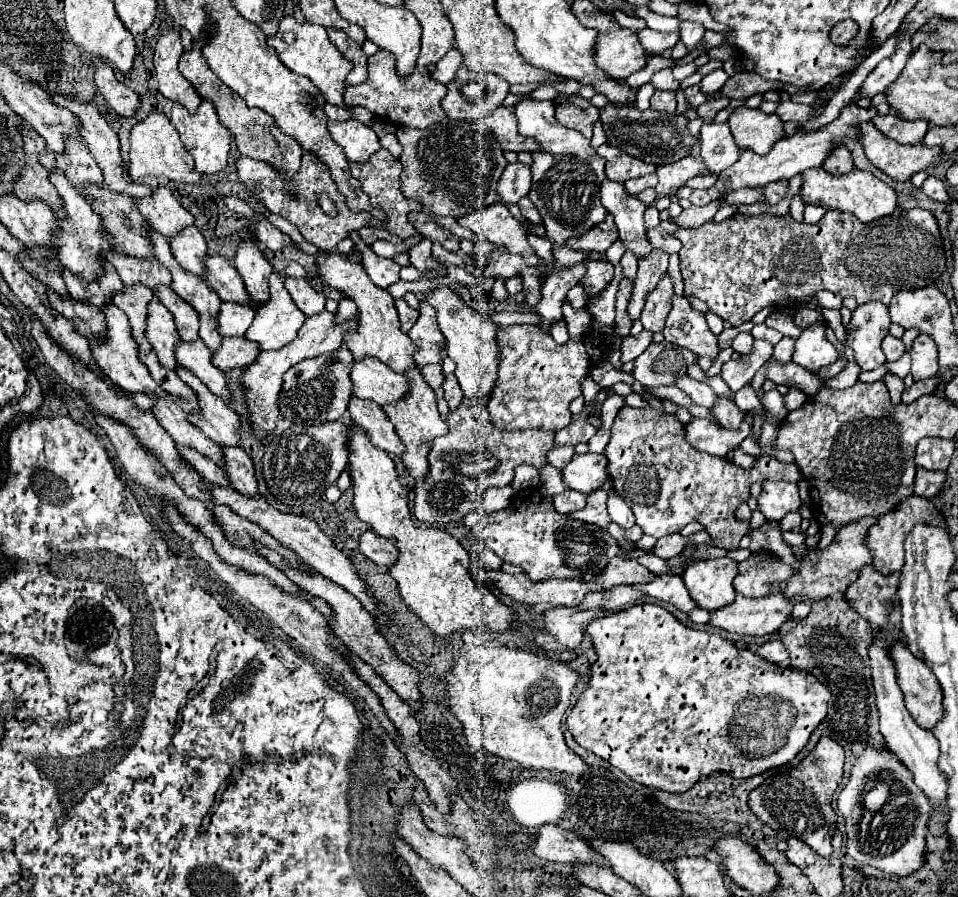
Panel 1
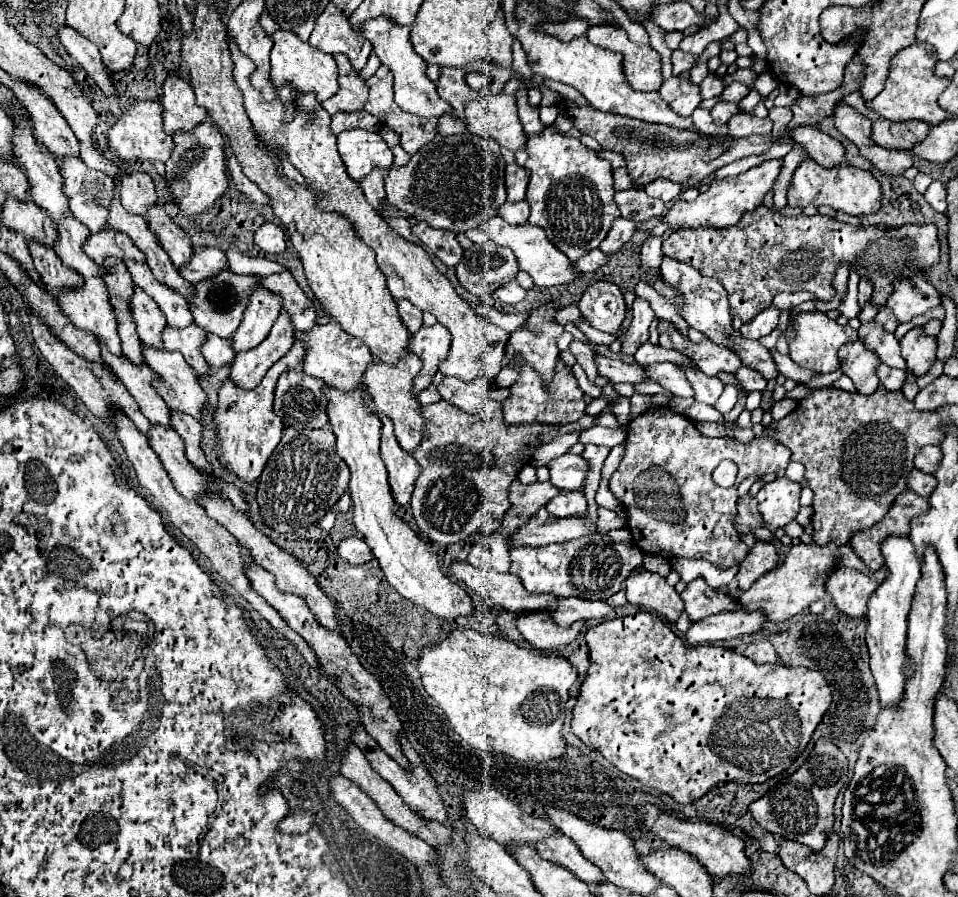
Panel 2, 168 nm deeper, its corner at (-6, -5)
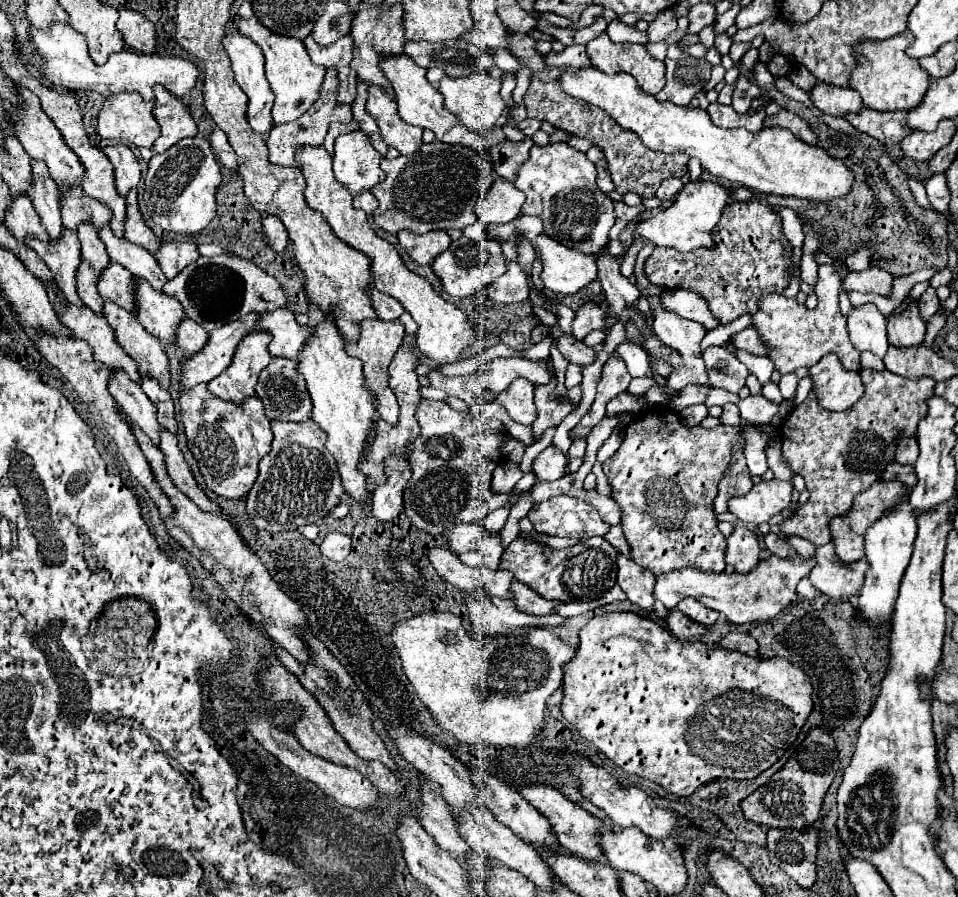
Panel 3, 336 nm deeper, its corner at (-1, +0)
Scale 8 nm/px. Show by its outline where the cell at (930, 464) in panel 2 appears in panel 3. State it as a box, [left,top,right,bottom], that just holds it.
[895,439,919,465]

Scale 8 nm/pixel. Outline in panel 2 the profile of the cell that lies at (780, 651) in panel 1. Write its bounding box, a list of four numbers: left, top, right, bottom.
[742,640,780,664]

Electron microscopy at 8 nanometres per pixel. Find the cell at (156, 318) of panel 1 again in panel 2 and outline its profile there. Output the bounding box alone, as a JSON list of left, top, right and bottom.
[130,286,166,348]

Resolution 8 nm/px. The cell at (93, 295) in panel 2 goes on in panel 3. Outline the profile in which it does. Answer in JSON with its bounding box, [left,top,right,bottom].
[25,229,85,307]

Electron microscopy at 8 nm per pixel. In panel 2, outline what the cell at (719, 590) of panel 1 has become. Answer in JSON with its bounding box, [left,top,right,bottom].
[682,578,736,620]

